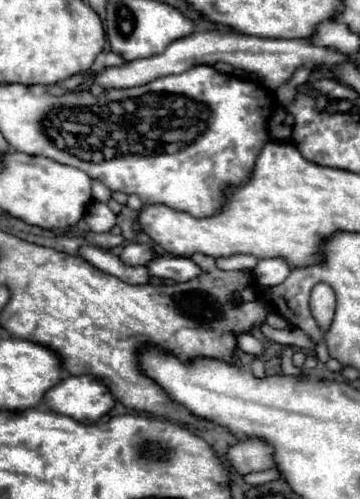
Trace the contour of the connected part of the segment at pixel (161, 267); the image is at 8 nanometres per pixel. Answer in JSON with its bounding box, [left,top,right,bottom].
[147,256,201,282]

